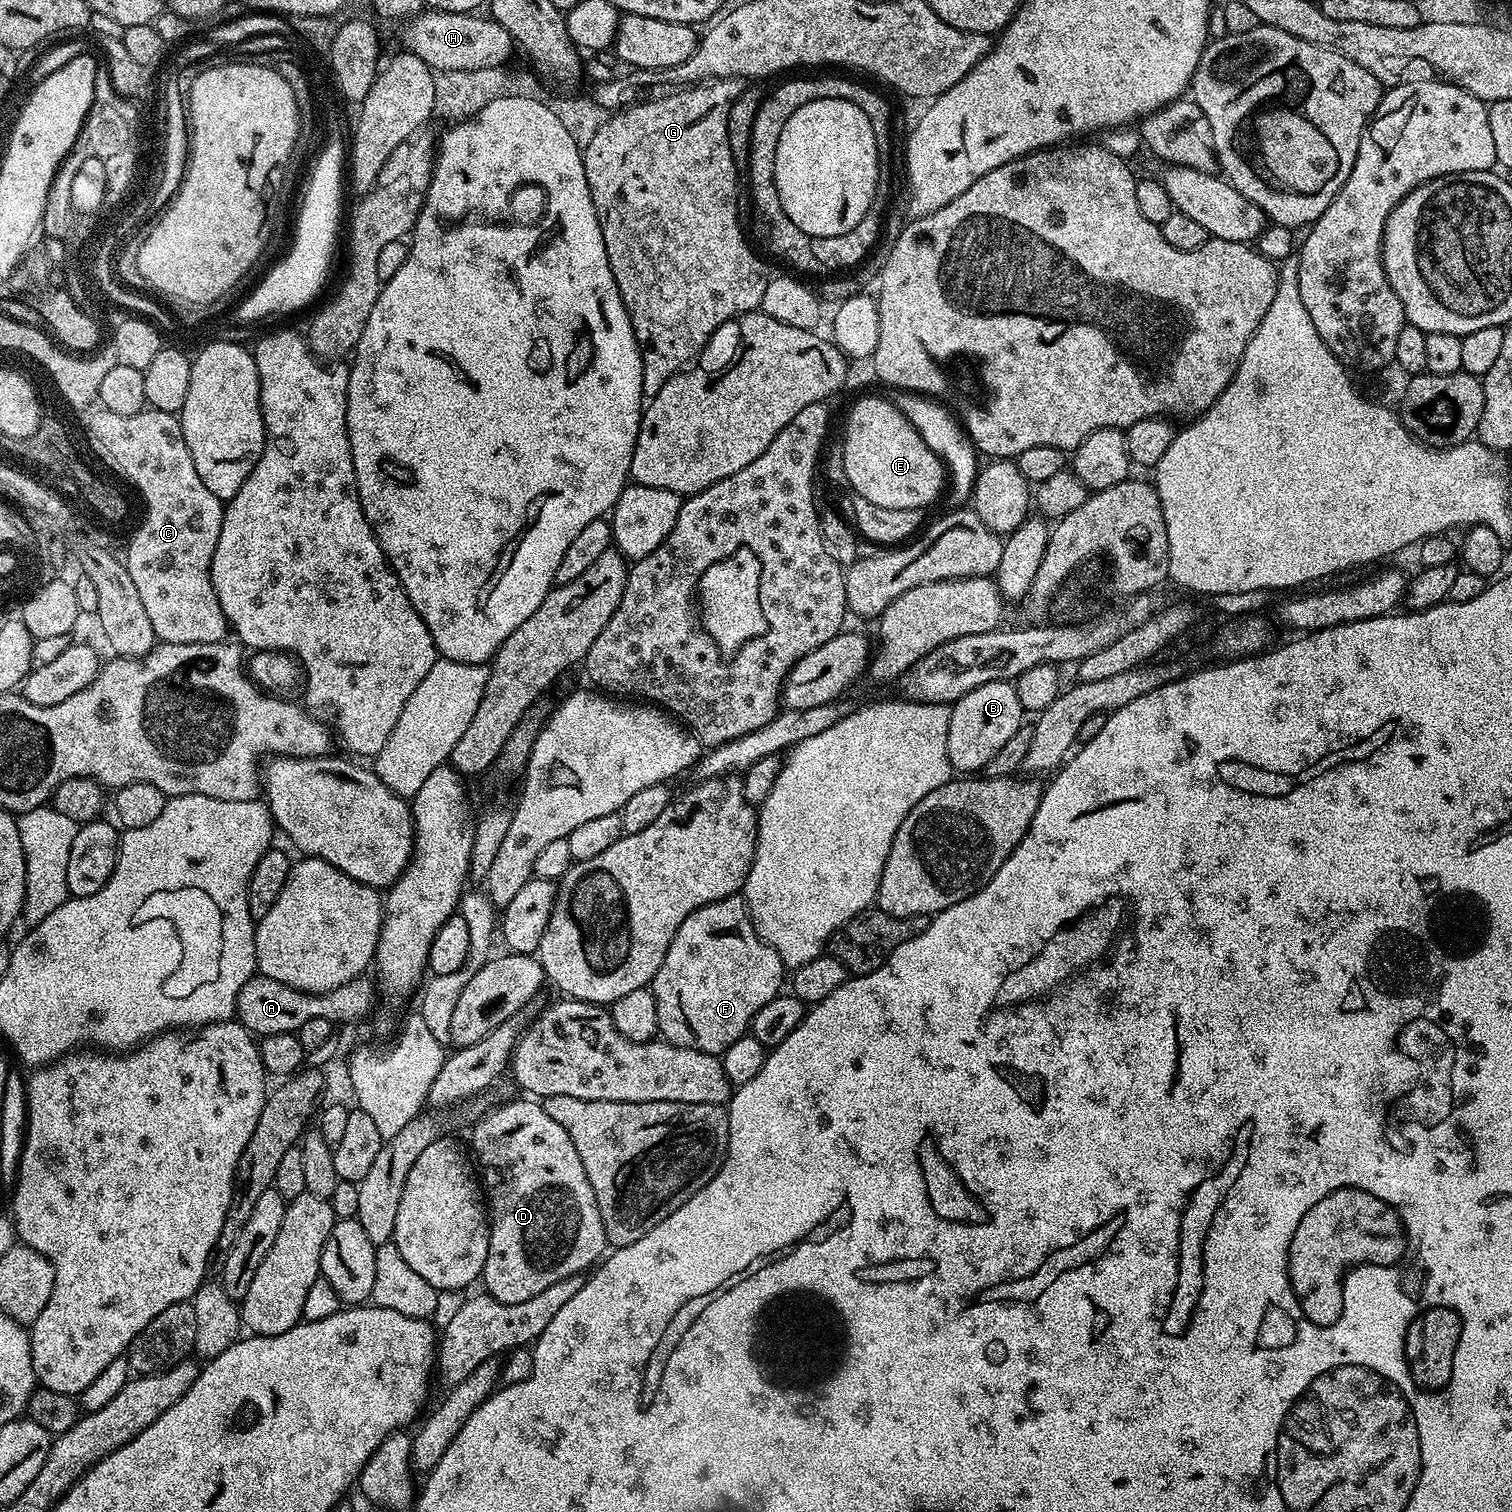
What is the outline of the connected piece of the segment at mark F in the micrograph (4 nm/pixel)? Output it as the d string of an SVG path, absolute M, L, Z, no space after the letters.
M743 895L727 896L718 902L710 902L694 914L690 914L678 926L662 966L650 985L658 1006L659 1035L676 1048L702 1050L711 1056L720 1056L738 1038L749 1035L754 1014L770 998L781 995L786 984L786 966L780 955L756 934L756 927L748 915Z

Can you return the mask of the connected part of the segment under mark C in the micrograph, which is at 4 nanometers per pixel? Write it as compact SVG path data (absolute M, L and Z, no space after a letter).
M145 407L136 417L132 414L97 416L95 424L92 424L92 443L96 445L94 454L104 456L113 467L140 484L152 506L144 531L136 536L135 544L126 544L126 563L138 590L138 598L142 598L142 606L150 617L150 626L154 626L157 641L165 644L221 643L227 637L224 635L229 635L230 625L226 614L222 614L218 594L214 594L212 559L214 546L218 546L218 534L222 534L224 504L210 494L210 490L206 490L206 482L198 478L194 458L190 458L190 450L182 434L179 415Z

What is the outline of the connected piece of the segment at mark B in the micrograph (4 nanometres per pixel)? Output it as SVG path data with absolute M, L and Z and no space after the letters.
M1000 680L988 682L970 690L962 698L958 698L951 705L950 734L946 734L946 750L952 763L953 769L960 774L976 774L983 770L1014 738L1014 733L1022 727L1022 718L1026 713L1022 702L1018 702L1016 685L1011 680Z

